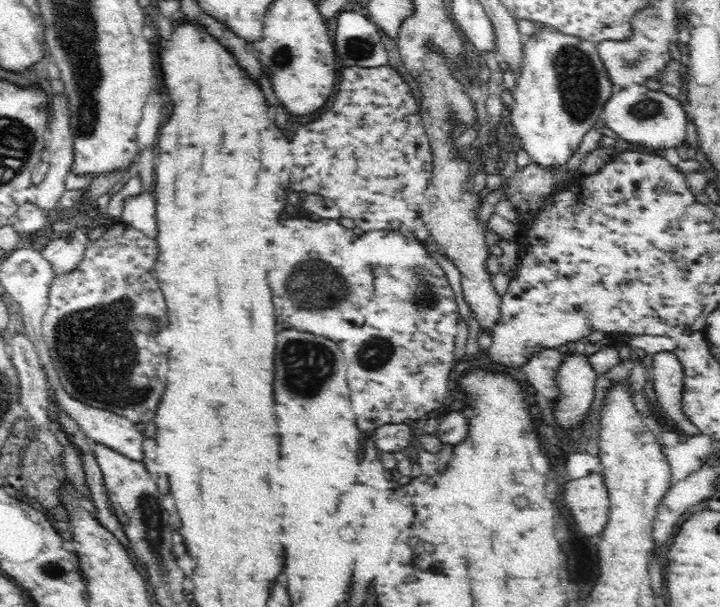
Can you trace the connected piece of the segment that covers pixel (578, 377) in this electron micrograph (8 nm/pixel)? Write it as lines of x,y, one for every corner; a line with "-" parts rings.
566,352
555,368
555,398
551,408
557,426
570,430
578,426
594,400
596,371
588,364
588,356
580,352

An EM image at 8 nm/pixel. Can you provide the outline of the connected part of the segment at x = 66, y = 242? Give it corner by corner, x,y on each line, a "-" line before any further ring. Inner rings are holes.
78,226
68,234
54,234
44,245
41,255
51,263
55,276
68,274
78,266
90,241
88,231

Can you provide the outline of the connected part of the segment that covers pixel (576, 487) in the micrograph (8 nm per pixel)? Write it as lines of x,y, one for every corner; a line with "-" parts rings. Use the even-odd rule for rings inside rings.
598,473
569,480
564,484
564,506
572,516
572,526
590,538
600,534
607,523
607,488

